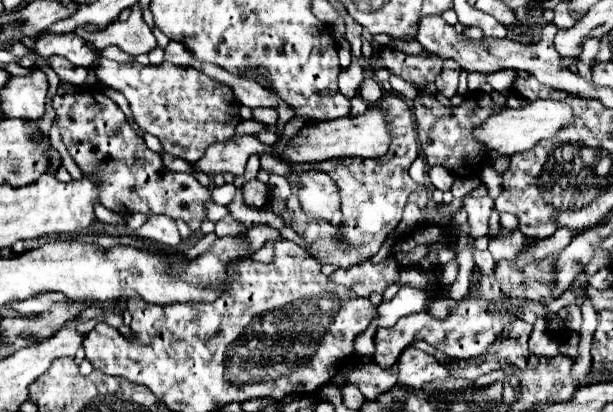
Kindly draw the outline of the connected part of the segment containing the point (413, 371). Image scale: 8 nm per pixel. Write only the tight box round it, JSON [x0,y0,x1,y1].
[398,348,450,390]

